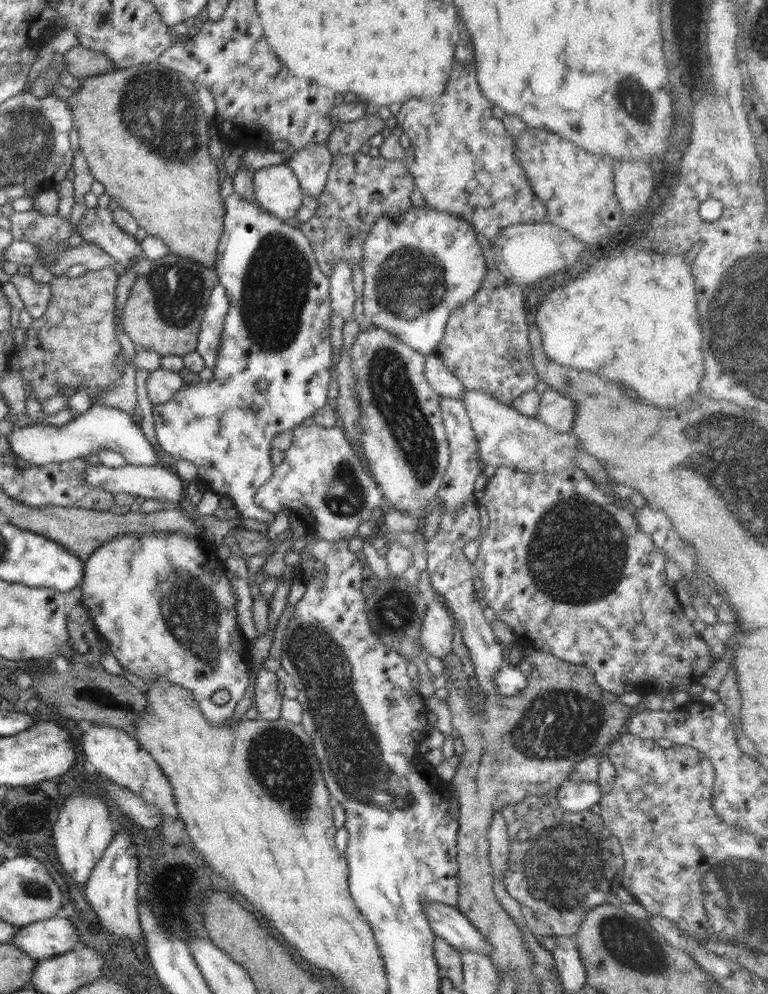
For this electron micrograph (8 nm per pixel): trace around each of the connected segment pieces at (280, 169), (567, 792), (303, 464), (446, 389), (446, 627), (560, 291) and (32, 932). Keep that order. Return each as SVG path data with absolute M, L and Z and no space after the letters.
M286 162L260 168L253 184L254 201L280 219L294 217L305 195Z
M597 782L564 783L557 787L558 805L570 812L597 810L601 796Z
M314 422L294 426L292 446L275 465L272 476L258 488L254 500L274 515L282 508L289 508L306 522L312 534L336 542L356 536L362 523L372 521L372 510L387 502L340 427L324 428Z
M430 353L425 356L424 376L428 384L442 397L461 400L465 386L447 368L439 357Z
M439 597L427 604L420 637L424 651L439 659L452 653L453 620L451 611Z
M623 242L612 248L606 256L603 255L594 264L590 264L590 266L590 268L584 269L576 278L566 282L566 286L554 286L554 290L550 290L548 298L542 298L540 306L537 306L535 325L538 327L546 356L562 366L588 371L614 381L621 386L625 385L627 390L639 400L661 409L675 407L700 392L701 378L705 376L705 358L702 358L702 349L700 348L704 340L702 340L702 330L700 330L695 280L687 262L687 257L684 255L662 254L654 252L652 249L645 251L640 246Z
M52 917L19 927L9 942L38 961L82 945L76 927L67 917Z

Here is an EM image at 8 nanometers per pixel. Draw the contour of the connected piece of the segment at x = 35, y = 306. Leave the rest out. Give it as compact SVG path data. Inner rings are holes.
M19 272L11 276L9 281L15 285L31 318L33 320L42 318L51 299L50 283L41 284L36 282L30 273L24 275Z

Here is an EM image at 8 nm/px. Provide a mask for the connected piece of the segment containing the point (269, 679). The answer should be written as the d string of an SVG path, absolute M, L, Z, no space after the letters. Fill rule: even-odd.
M260 669L255 680L255 705L258 710L257 718L260 720L278 720L281 718L281 700L284 696L276 691L277 684L280 683L274 672L268 669Z

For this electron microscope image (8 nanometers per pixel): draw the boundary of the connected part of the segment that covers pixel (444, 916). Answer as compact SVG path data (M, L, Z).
M431 902L423 904L423 911L435 936L443 938L460 951L468 949L489 956L491 948L485 936L457 907Z

